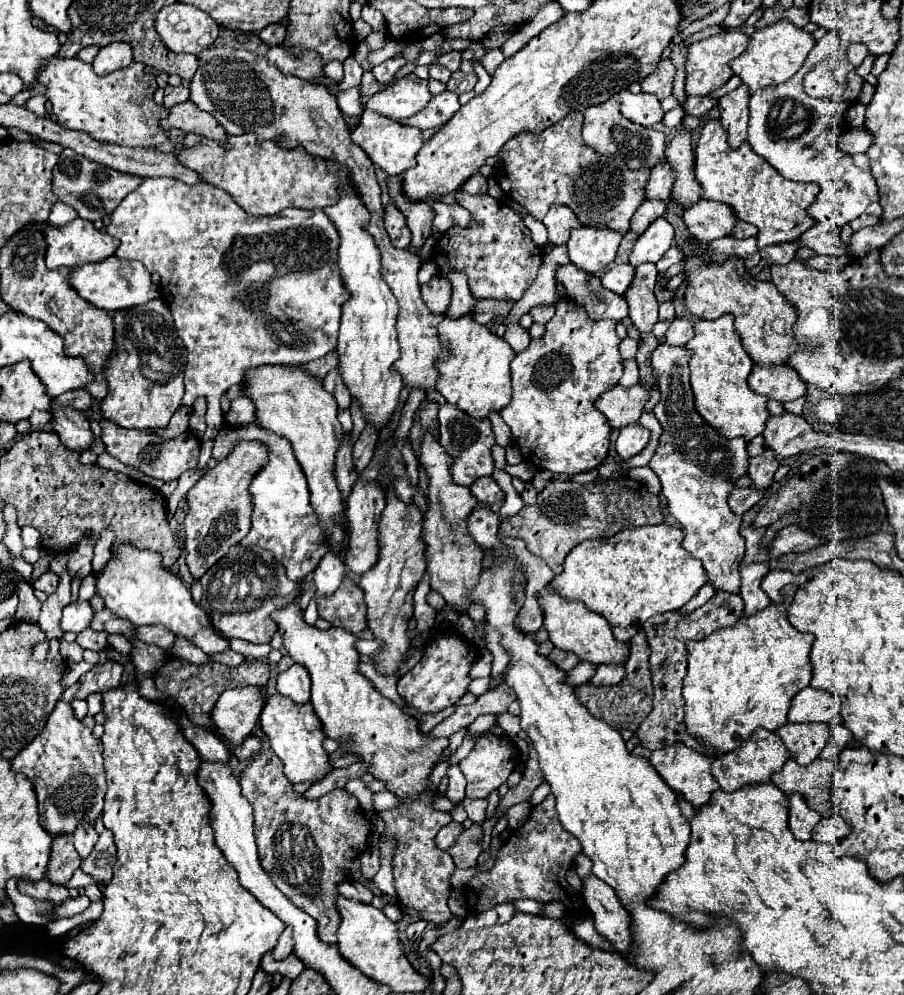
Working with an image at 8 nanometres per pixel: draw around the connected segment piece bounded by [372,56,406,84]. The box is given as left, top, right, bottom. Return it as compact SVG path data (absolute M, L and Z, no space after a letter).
M404 56L392 58L392 60L388 60L388 62L380 64L380 66L374 66L374 68L372 68L372 74L376 76L376 80L378 80L380 84L388 84L388 82L394 78L394 74L396 74L404 64L406 64L406 58L404 58Z

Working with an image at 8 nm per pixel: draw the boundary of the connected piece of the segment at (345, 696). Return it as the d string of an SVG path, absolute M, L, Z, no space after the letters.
M298 602L286 606L272 614L278 624L278 632L284 638L284 648L294 662L306 666L312 678L312 706L322 722L322 732L344 748L344 756L358 756L358 762L368 766L368 772L386 784L386 790L396 794L402 802L392 810L378 812L384 822L382 836L396 842L392 868L394 868L394 888L402 912L418 916L420 920L440 924L450 920L448 896L450 896L450 876L454 872L454 862L448 852L436 848L434 836L442 826L452 822L450 812L434 810L434 792L428 786L428 778L444 748L448 738L428 738L416 726L416 722L404 714L392 700L384 698L370 684L368 678L358 674L358 652L354 648L354 638L346 630L330 628L318 630L308 626L302 618Z

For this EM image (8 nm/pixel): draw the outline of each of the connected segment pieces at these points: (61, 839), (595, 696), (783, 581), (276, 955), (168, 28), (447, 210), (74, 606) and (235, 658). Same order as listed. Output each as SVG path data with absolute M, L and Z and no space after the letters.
M60 834L52 840L52 852L50 852L48 868L46 868L46 878L54 884L66 884L72 878L72 874L80 868L80 862L82 858L78 856L72 844L72 836Z
M638 632L630 640L630 656L626 660L626 678L618 686L610 686L610 688L592 686L590 682L586 682L586 684L582 684L574 690L578 702L594 718L604 720L614 730L618 730L618 732L632 730L634 732L652 710L652 680L650 680L650 662L648 662L648 658L650 658L650 646L646 642L646 636L642 636L642 632Z
M772 570L772 572L768 572L768 576L766 576L764 582L762 582L762 590L770 596L772 602L778 602L778 604L780 604L780 602L782 602L782 594L780 594L782 586L792 584L792 582L796 582L796 576L794 576L792 572Z
M287 926L280 935L278 943L273 949L272 956L276 961L282 961L293 952L293 949L292 928Z
M180 2L164 6L154 18L154 28L168 50L190 54L212 46L220 30L206 12Z
M432 202L430 204L434 210L434 220L432 220L432 232L434 236L442 236L448 228L452 226L468 226L470 224L470 214L458 204L444 204L444 202Z
M74 600L64 608L64 616L62 616L62 630L64 632L82 632L84 628L90 626L94 618L94 608L90 606L90 602L80 602Z
M224 650L224 652L218 652L218 654L210 654L210 660L226 664L226 666L236 666L236 664L240 664L244 660L244 656L234 652L234 650Z

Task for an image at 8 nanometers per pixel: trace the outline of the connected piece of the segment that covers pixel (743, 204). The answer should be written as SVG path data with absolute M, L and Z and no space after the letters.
M708 120L702 126L694 162L694 174L698 178L698 184L702 186L702 198L728 204L738 220L756 226L758 248L798 240L814 224L808 214L808 206L816 200L820 192L818 184L790 182L782 178L778 170L774 170L764 158L754 154L748 144L742 144L734 150L728 146L726 138L728 136L726 130L720 126L720 120Z

